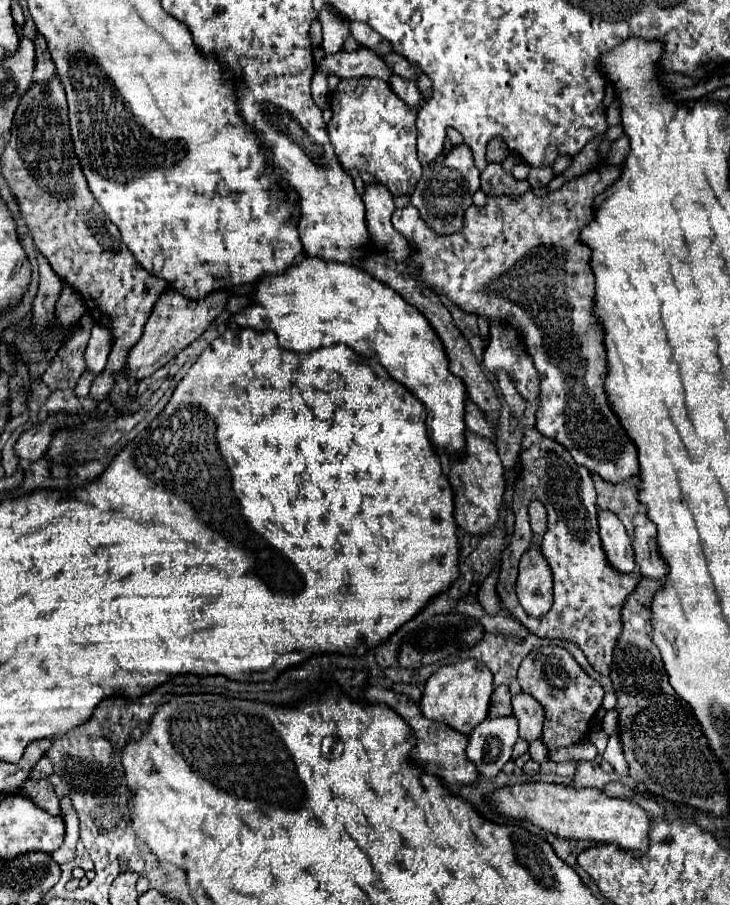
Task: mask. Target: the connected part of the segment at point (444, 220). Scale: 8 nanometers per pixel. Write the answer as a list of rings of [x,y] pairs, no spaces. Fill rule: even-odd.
[[[467,145],[453,147],[441,163],[433,163],[433,173],[423,173],[421,181],[417,183],[413,195],[411,195],[411,205],[419,209],[419,215],[435,233],[439,235],[451,235],[459,233],[463,227],[463,213],[473,205],[473,195],[479,189],[479,169],[473,163],[473,153]]]

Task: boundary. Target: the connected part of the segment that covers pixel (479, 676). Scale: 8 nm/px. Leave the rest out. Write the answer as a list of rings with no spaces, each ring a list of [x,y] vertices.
[[[467,659],[459,663],[451,663],[447,667],[437,669],[425,683],[421,711],[427,719],[441,721],[451,729],[469,735],[475,725],[479,725],[487,717],[489,699],[493,693],[493,675],[481,661]]]

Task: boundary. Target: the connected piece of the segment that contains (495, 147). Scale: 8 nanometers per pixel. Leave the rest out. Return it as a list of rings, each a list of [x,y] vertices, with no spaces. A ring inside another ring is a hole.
[[[493,139],[489,145],[487,145],[487,163],[503,163],[509,155],[509,149],[507,145],[503,143],[503,139]]]

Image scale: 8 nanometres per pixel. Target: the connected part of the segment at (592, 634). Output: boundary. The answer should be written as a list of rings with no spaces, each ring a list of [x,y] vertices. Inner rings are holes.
[[[535,427],[523,431],[521,441],[521,467],[523,475],[515,485],[513,513],[515,529],[513,537],[501,555],[501,573],[497,581],[497,593],[503,605],[535,635],[541,639],[567,639],[577,643],[589,663],[601,675],[609,675],[615,641],[621,633],[621,607],[627,595],[635,589],[637,577],[621,575],[613,571],[605,559],[598,528],[598,508],[595,503],[595,487],[589,469],[577,465],[569,451],[557,441],[541,435]],[[531,501],[541,501],[547,509],[547,531],[543,535],[541,551],[553,569],[555,601],[547,615],[533,619],[525,615],[515,595],[517,565],[521,555],[529,549],[531,527],[527,507]]]

